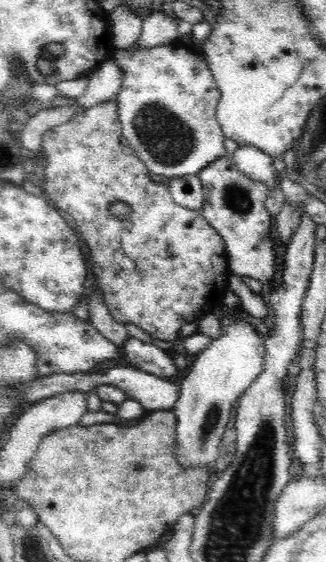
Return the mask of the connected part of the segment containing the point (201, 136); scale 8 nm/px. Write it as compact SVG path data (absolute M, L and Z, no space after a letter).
M175 40L163 46L116 49L113 61L122 70L117 96L122 135L152 174L169 179L199 175L215 160L229 156L224 144L226 136L216 115L221 93L198 47L191 48Z

